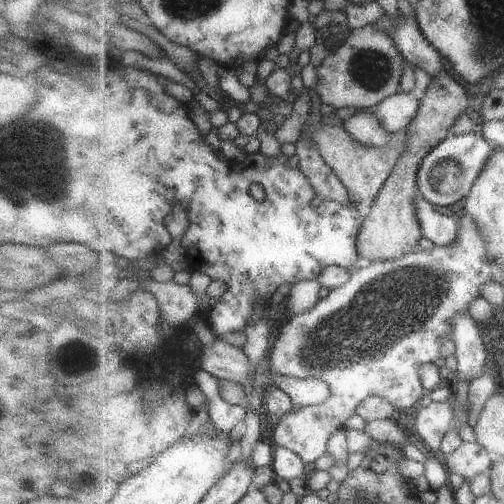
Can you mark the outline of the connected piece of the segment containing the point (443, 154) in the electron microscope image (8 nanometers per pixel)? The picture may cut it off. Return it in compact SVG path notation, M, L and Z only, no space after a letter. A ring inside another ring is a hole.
M478 129L463 135L450 134L423 160L422 168L419 170L419 193L424 194L432 204L438 206L452 206L460 200L465 202L494 154L495 147ZM442 166L444 166L444 178L442 178Z

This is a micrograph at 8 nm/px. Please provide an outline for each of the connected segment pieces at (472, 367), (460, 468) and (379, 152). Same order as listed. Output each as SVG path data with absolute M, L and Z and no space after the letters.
M464 312L455 319L455 334L458 350L456 352L459 361L459 369L454 379L468 380L470 385L486 372L486 364L490 354L486 349L482 331L478 321L474 320L470 312Z
M465 442L459 450L456 450L445 463L450 473L457 473L465 479L474 479L484 472L492 470L495 457L480 444Z
M322 121L322 126L314 132L314 140L316 140L316 144L318 144L318 148L320 148L322 156L326 158L332 172L340 175L344 184L352 190L352 194L359 201L370 205L376 201L384 185L392 176L396 165L408 148L410 137L408 129L394 131L391 134L391 139L385 145L375 147L356 140L344 126L340 125L324 125Z

